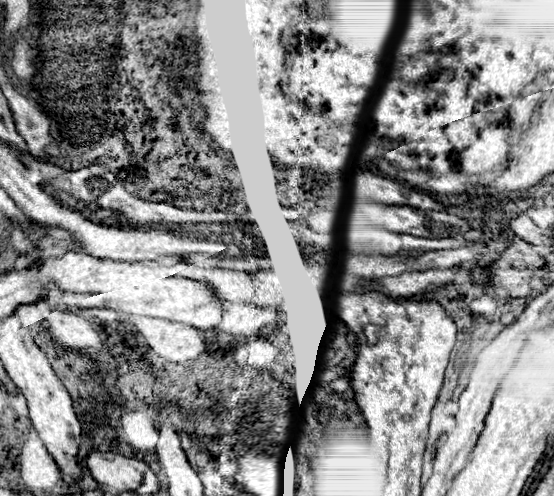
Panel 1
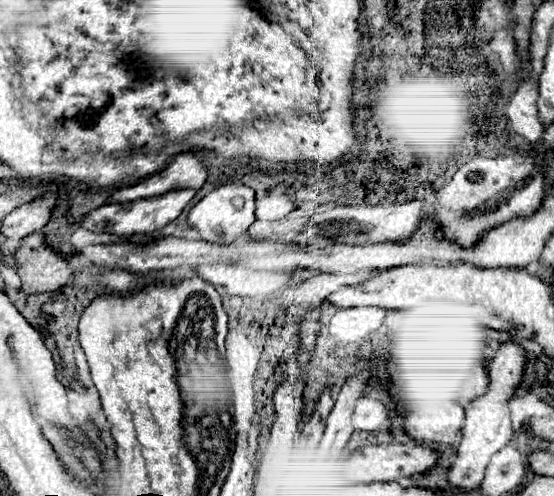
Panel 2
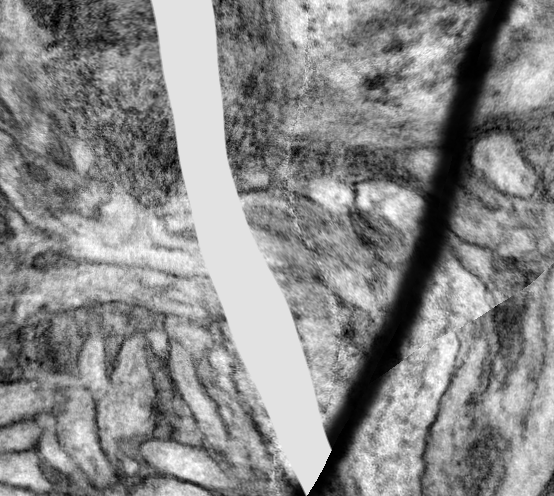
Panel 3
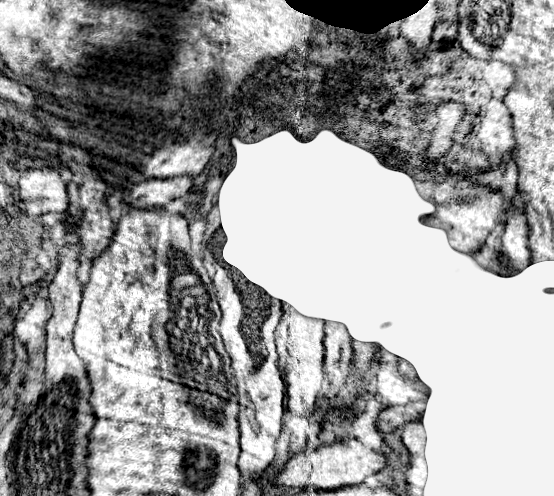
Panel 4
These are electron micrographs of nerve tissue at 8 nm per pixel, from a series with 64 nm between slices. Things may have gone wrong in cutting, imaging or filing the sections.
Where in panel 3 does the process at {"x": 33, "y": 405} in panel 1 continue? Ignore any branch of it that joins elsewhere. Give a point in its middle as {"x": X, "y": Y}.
{"x": 75, "y": 426}

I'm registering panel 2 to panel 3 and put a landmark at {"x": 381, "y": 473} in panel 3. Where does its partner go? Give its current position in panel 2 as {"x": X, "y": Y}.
{"x": 156, "y": 465}

